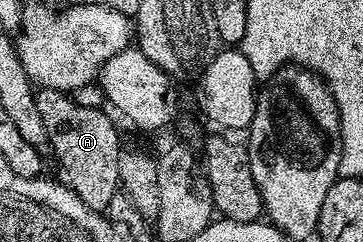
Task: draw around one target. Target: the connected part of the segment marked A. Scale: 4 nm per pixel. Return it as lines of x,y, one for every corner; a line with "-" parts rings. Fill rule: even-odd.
40,88
36,92
36,105
46,126
51,155
56,155
68,187
86,202
86,206
106,210
121,187
118,162
122,146
111,118
106,111
80,105
71,95
53,88

